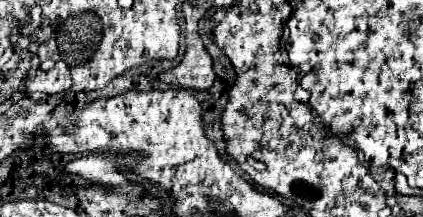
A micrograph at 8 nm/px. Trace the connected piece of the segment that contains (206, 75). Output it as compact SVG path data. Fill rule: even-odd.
M186 38L186 52L180 64L168 72L162 72L158 78L166 84L198 92L208 90L214 84L216 74L212 70L212 58L206 52L202 40Z

